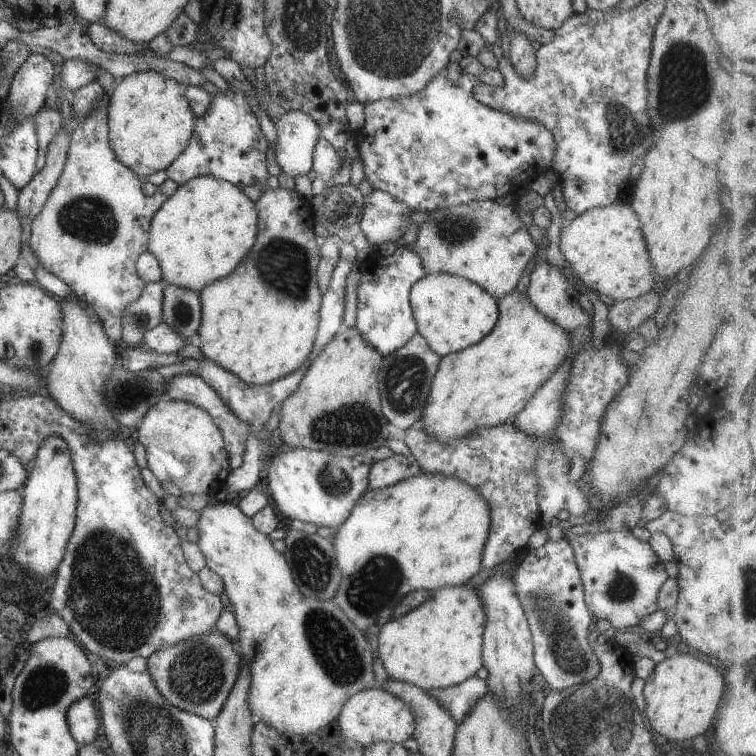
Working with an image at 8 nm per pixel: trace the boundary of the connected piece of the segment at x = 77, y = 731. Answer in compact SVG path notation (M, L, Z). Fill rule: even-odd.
M83 696L73 701L66 710L69 732L79 747L92 743L101 730L99 712L94 707L95 702Z

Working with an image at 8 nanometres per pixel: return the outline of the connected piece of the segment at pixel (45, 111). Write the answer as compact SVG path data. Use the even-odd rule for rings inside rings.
M43 105L34 114L35 132L36 132L36 161L35 168L38 171L44 165L46 157L47 145L52 141L52 138L57 131L63 126L63 121L57 109L49 108Z

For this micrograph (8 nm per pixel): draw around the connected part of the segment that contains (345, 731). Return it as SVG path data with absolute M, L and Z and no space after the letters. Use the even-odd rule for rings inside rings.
M380 688L363 689L352 694L338 714L340 733L365 747L374 742L400 743L413 734L414 716L406 702Z

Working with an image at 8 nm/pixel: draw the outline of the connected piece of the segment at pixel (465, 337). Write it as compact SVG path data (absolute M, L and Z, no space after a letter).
M429 273L411 285L408 296L417 333L437 356L463 350L491 332L499 316L496 300L474 282L449 273Z

